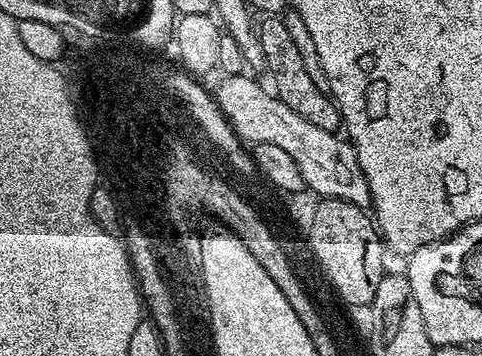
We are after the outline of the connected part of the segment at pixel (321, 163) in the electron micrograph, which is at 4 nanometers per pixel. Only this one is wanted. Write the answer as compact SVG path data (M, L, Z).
M220 71L206 79L209 94L237 137L248 145L269 143L280 146L294 160L294 165L298 165L305 188L309 192L312 190L316 197L338 198L365 209L371 208L372 194L366 173L362 173L356 150L347 138L334 131L318 129L318 125L310 125L306 117L294 113L290 105L282 102L279 94L271 90L268 92L258 80L251 79L248 75L251 74Z

